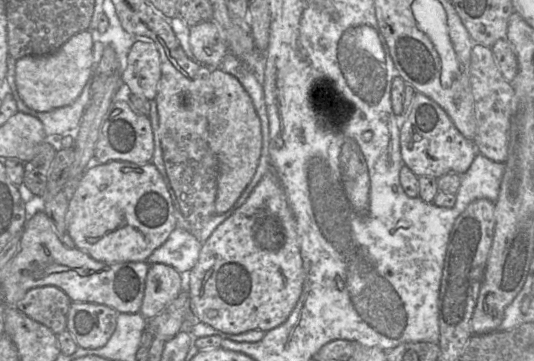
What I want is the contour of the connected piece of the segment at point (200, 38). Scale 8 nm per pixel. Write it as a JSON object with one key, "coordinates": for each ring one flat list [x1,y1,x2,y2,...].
{"coordinates":[[212,20,190,27,189,43,195,60,210,68,220,67,228,52,227,43]]}

